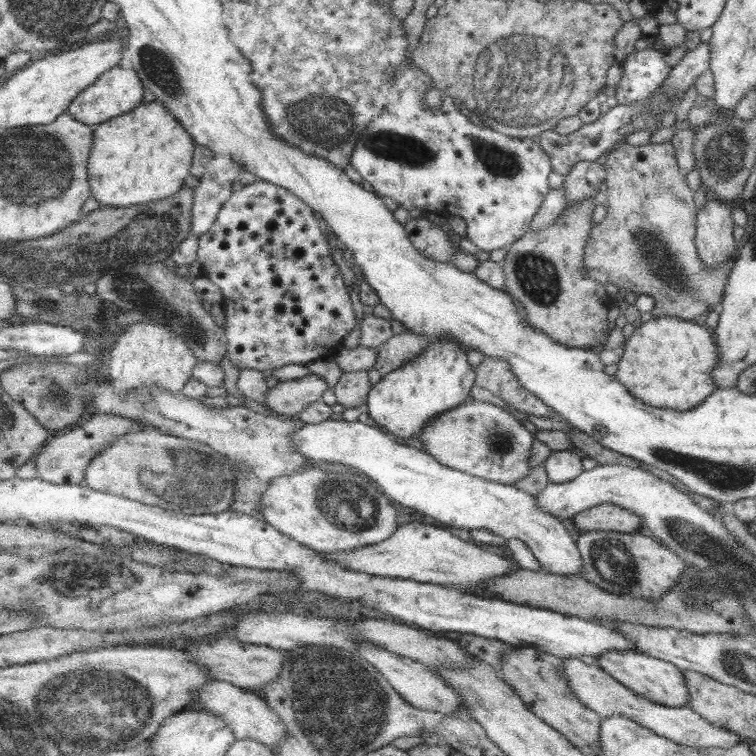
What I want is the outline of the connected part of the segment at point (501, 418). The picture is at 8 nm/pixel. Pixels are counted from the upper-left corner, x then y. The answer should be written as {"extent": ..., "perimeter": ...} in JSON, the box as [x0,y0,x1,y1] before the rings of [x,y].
{"extent":[421,397,537,485],"perimeter":[[[471,397],[466,404],[436,418],[425,428],[421,440],[428,452],[446,466],[507,485],[532,474],[531,456],[537,438],[510,411]]]}

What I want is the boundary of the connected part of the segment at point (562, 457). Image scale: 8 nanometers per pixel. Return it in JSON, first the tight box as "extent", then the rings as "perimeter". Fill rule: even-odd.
{"extent":[545,450,584,484],"perimeter":[[[576,450],[554,451],[545,462],[549,482],[562,484],[576,480],[584,470],[584,460]]]}

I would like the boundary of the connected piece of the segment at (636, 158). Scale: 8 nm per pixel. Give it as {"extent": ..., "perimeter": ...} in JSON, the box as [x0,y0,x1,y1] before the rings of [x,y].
{"extent":[586,142,735,321],"perimeter":[[[622,142],[620,147],[603,158],[604,170],[607,170],[608,209],[604,220],[597,223],[597,227],[592,230],[586,262],[588,275],[596,282],[604,286],[614,284],[618,289],[625,288],[637,297],[641,294],[652,297],[655,301],[652,310],[654,317],[674,316],[693,321],[694,318],[712,311],[717,304],[722,303],[724,286],[734,266],[735,256],[714,268],[706,268],[698,260],[693,241],[696,209],[694,192],[678,169],[674,151],[670,142],[648,142],[640,146]]]}

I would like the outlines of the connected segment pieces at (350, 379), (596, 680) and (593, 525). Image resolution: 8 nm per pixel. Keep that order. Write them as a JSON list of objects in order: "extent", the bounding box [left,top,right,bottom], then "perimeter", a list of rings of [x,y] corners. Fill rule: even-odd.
[{"extent":[334,370,373,409],"perimeter":[[[366,370],[344,373],[334,387],[339,402],[346,409],[366,407],[373,388],[372,378]]]},{"extent":[564,656,741,749],"perimeter":[[[576,656],[564,658],[564,660],[567,664],[567,675],[576,694],[590,710],[596,711],[596,714],[599,714],[602,719],[622,714],[622,716],[647,727],[660,737],[666,737],[678,745],[688,746],[692,749],[712,749],[716,747],[730,749],[741,741],[736,734],[704,720],[689,707],[661,706],[652,702],[651,699],[644,698],[643,695],[636,694],[631,688],[612,678],[612,675],[602,670],[597,664],[588,665]]]},{"extent":[570,503,644,534],"perimeter":[[[612,503],[594,506],[574,518],[570,526],[578,526],[582,533],[603,530],[632,534],[643,530],[644,522],[641,518],[632,514],[630,510],[624,510]]]}]

